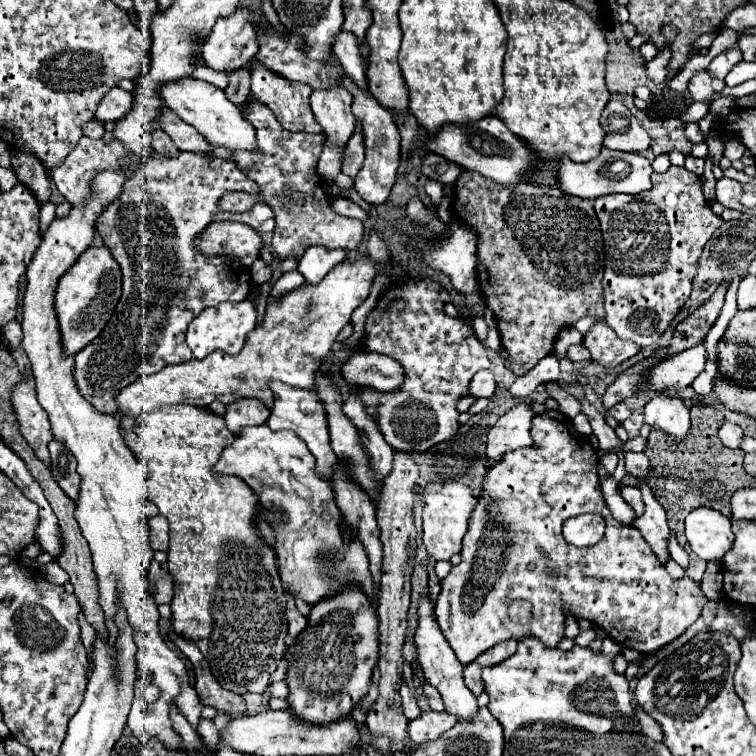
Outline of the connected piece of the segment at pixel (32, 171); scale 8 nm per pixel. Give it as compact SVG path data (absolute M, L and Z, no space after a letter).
M12 152L12 170L20 184L24 184L40 204L46 204L50 198L50 180L48 172L44 172L40 160L34 156L20 156L20 152Z

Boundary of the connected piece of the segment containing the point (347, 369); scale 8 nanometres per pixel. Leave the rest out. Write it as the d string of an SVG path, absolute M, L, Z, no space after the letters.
M354 352L342 364L340 372L350 386L372 386L382 392L392 392L400 388L404 378L396 360L370 352Z

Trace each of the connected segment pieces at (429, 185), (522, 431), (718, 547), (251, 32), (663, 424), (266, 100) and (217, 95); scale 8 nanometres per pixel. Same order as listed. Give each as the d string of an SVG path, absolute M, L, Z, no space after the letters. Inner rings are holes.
M434 180L426 182L426 194L430 196L430 200L432 200L432 204L434 204L436 208L442 204L442 198L444 198L442 192L444 192L444 190L442 190L442 184L436 184Z
M516 404L512 410L508 410L504 416L498 418L494 428L486 434L486 460L488 468L492 468L496 462L504 458L504 454L532 446L530 438L530 424L532 424L534 412L530 410L530 404Z
M696 508L686 516L686 538L698 558L722 560L734 542L730 518L712 508Z
M242 8L232 16L216 22L202 48L202 62L216 72L230 72L248 68L256 52L258 44L252 12Z
M660 394L644 406L644 418L650 426L664 430L674 438L686 436L690 428L690 410L678 396Z
M252 60L252 80L250 80L250 88L252 94L258 102L262 102L264 106L268 106L272 110L272 114L276 116L276 120L290 132L314 132L314 134L324 134L322 126L316 122L312 110L310 110L310 94L312 88L308 88L308 84L296 84L290 80L280 80L280 76L276 76L274 72L268 72L268 68L264 68L262 64L256 64L256 60Z
M192 78L184 80L184 84L168 84L168 88L164 88L164 102L168 104L170 110L180 114L186 124L194 126L212 146L222 146L228 150L248 150L248 152L258 150L254 126L248 124L242 110L234 106L220 88Z

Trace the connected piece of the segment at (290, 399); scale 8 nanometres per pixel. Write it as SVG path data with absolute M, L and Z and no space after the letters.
M270 380L268 386L274 394L274 404L272 404L270 418L268 418L266 424L272 430L292 430L300 440L304 440L304 444L308 446L308 450L316 458L316 470L320 474L324 474L326 478L330 478L332 466L336 464L336 454L330 448L326 410L324 410L324 404L322 404L320 396L316 394L316 390L304 390L304 388L288 386L288 384L278 382L278 380Z

